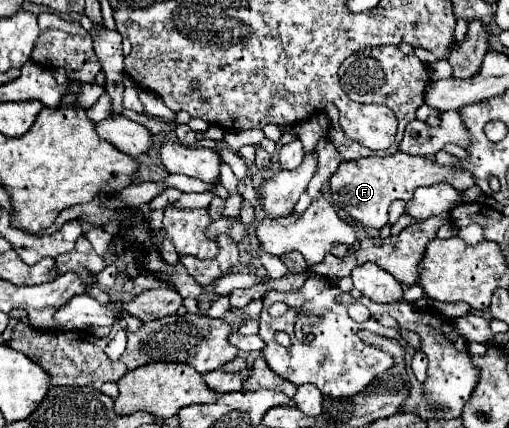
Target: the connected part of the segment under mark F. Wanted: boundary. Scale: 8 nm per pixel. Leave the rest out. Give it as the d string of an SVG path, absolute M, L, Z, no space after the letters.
M402 151L388 155L388 157L364 157L356 161L342 161L336 173L330 177L330 195L332 195L332 205L352 217L354 221L366 225L366 227L384 227L388 223L388 209L392 201L404 199L410 201L414 191L424 185L434 185L446 181L454 185L460 193L468 187L474 185L476 177L470 171L460 171L460 169L448 169L436 165L428 157L414 157L406 155Z

